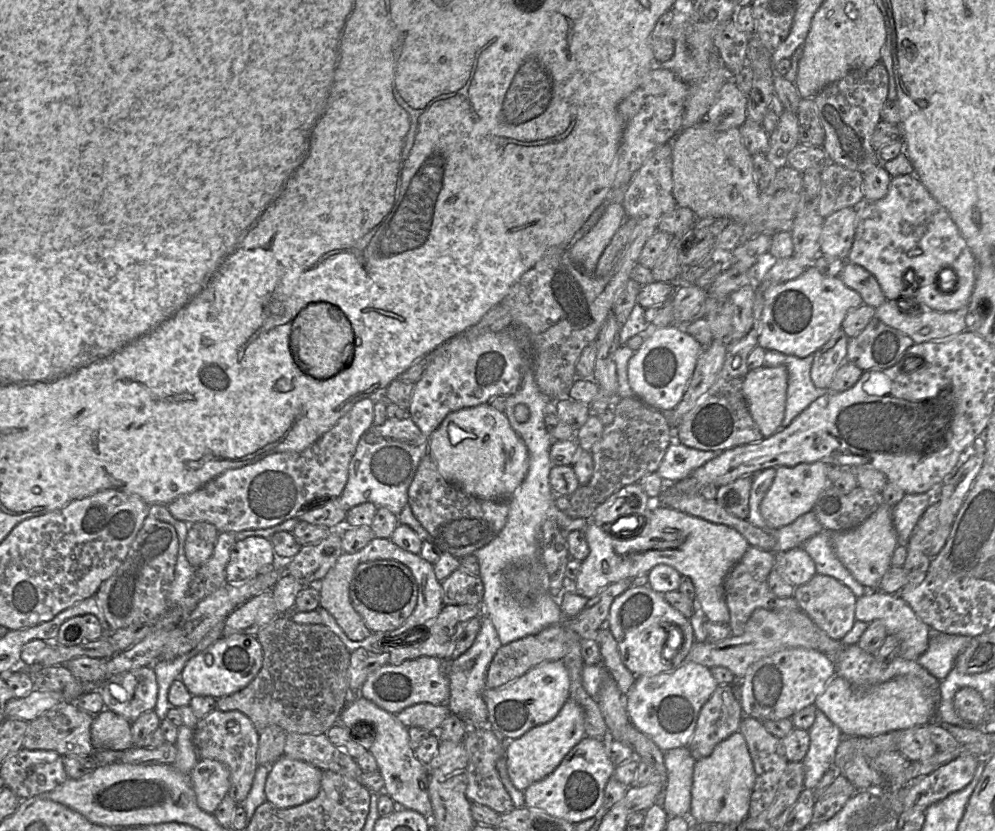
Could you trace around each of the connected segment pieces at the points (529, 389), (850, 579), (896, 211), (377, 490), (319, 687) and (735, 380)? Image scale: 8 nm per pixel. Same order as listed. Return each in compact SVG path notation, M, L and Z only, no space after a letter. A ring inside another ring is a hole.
M525 352L525 365L522 383L519 389L506 399L504 413L517 435L524 441L529 453L528 472L509 500L509 514L507 522L501 532L486 546L474 552L480 565L480 575L484 584L482 600L483 614L488 616L499 636L502 645L541 632L543 629L561 623L564 620L559 601L548 592L537 592L523 596L517 592L511 582L511 572L528 571L529 566L535 563L537 548L541 542L541 529L546 520L554 520L565 532L583 530L591 519L571 518L560 511L556 504L549 474L552 464L549 451L553 439L545 426L545 416L553 410L554 402L537 386L533 374L532 360ZM518 405L526 405L530 410L527 422L519 423L514 417L514 409Z
M824 529L804 542L802 548L814 560L817 574L836 578L860 597L867 593L868 589L856 580L835 554L831 540L832 532Z
M915 174L891 177L888 193L884 198L877 201L864 201L854 208L856 208L857 212L856 229L854 241L846 261L859 265L869 271L878 281L888 301L896 302L900 299L904 299L924 309L938 312L964 311L964 309L967 308L975 288L978 271L977 261L949 213L930 195Z
M387 418L381 425L373 424L361 436L349 464L348 481L340 495L343 506L350 509L371 502L396 514L399 523L410 526L422 541L432 541L431 535L414 516L408 505L408 489L418 465L428 453L429 437L424 435L413 420Z
M278 615L269 624L259 630L256 638L260 642L263 650L263 664L256 677L243 689L220 697L216 700L217 709L220 711L238 710L245 714L253 723L255 729L260 733L270 725L278 725L287 733L312 734L326 733L334 724L339 722L339 715L349 700L348 669L351 661L351 652L347 649L342 640L324 624L300 624L293 621L289 616Z
M755 288L752 328L742 339L727 342L726 358L715 382L697 404L681 419L678 426L676 426L675 439L679 443L697 450L722 452L764 439L758 425L749 412L742 390L743 382L749 371L747 365L748 356L758 345L763 306L763 292ZM737 354L741 354L742 361L740 366L734 369L732 361Z

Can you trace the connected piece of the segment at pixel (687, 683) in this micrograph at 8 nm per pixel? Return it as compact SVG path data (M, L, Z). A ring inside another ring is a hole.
M686 661L670 672L637 677L627 695L627 712L632 724L663 752L688 747L700 711L718 685L710 668Z

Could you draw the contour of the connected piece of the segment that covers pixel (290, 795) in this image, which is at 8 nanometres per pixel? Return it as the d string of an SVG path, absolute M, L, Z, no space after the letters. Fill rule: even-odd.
M282 755L270 765L265 783L266 801L289 808L314 799L321 787L322 772L310 763Z

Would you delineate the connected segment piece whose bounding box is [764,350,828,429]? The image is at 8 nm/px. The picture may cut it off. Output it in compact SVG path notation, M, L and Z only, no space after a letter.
M765 350L765 367L785 366L788 372L786 408L779 429L788 427L795 417L822 395L822 392L828 392L816 388L811 380L813 361L813 354L799 358L774 350Z

